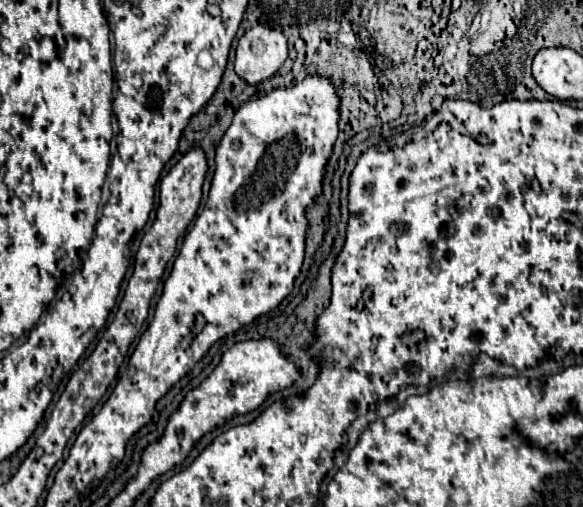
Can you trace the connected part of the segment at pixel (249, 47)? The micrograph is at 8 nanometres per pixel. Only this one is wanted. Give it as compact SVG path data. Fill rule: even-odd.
M258 24L238 40L234 70L247 84L257 85L270 78L284 64L286 56L288 46L284 34Z

